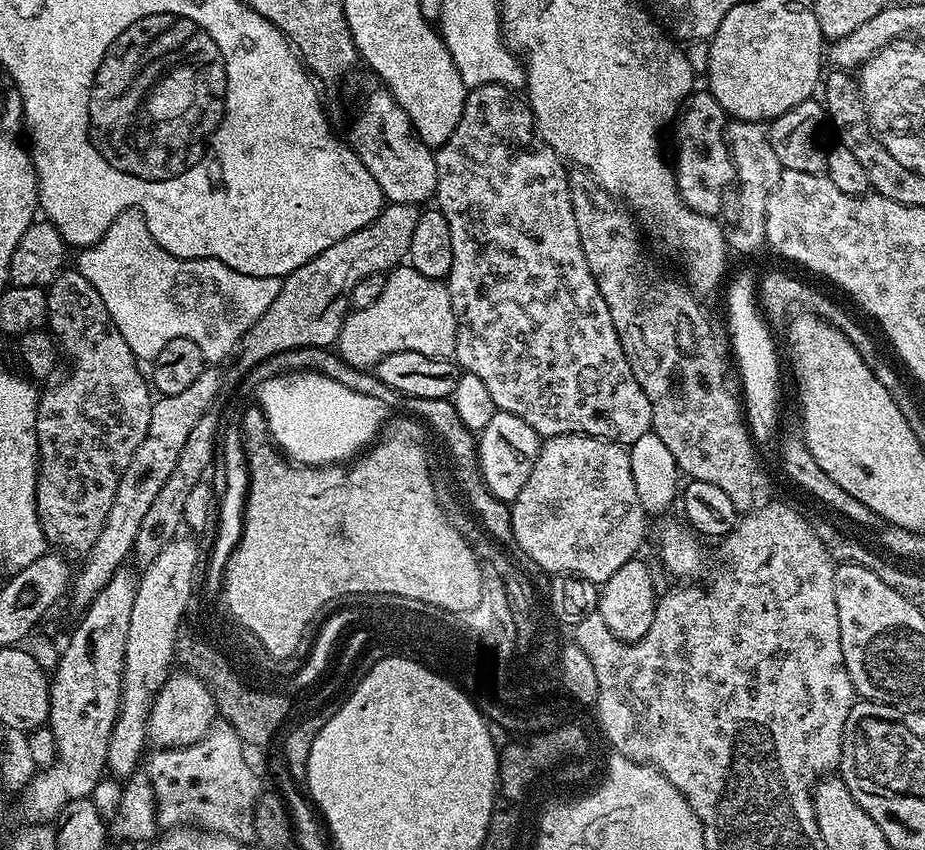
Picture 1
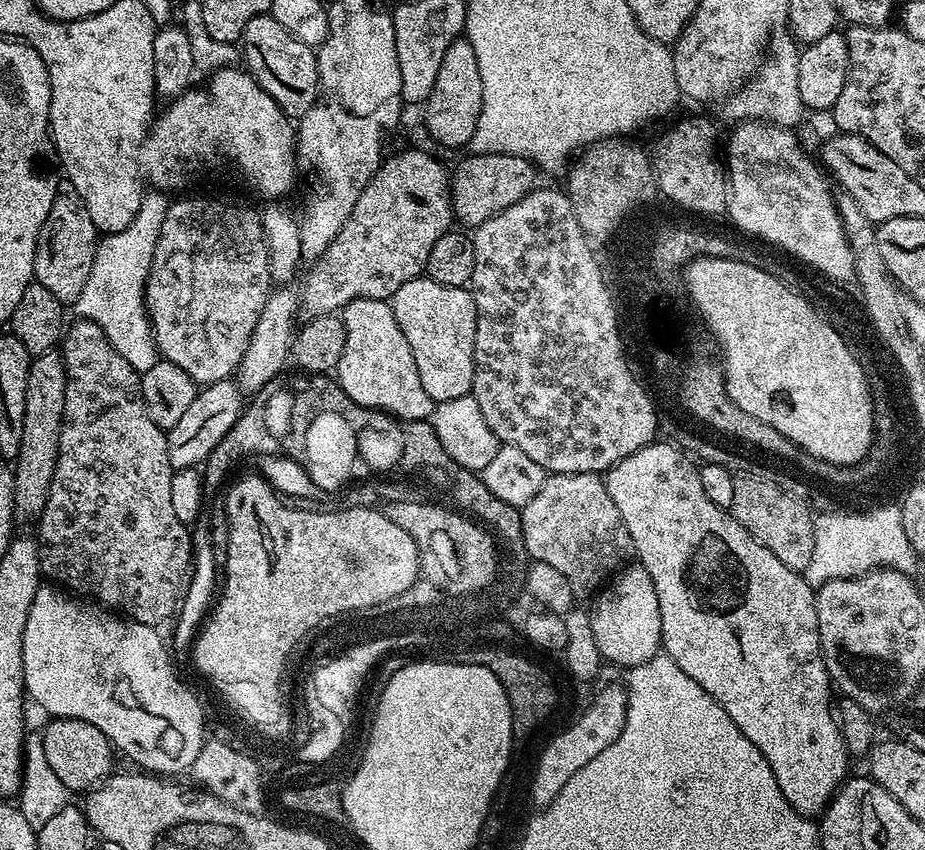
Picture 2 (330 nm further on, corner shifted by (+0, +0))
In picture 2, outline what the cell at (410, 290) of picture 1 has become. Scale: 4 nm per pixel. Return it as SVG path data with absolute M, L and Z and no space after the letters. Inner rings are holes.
M422 275L414 277L403 286L398 286L390 303L398 326L402 326L402 334L406 334L406 342L410 342L410 350L418 366L418 378L422 378L422 386L426 394L430 394L436 404L446 402L450 398L462 398L469 395L472 391L474 366L476 365L474 362L476 303L471 291L467 287L442 286L428 279L427 275Z

